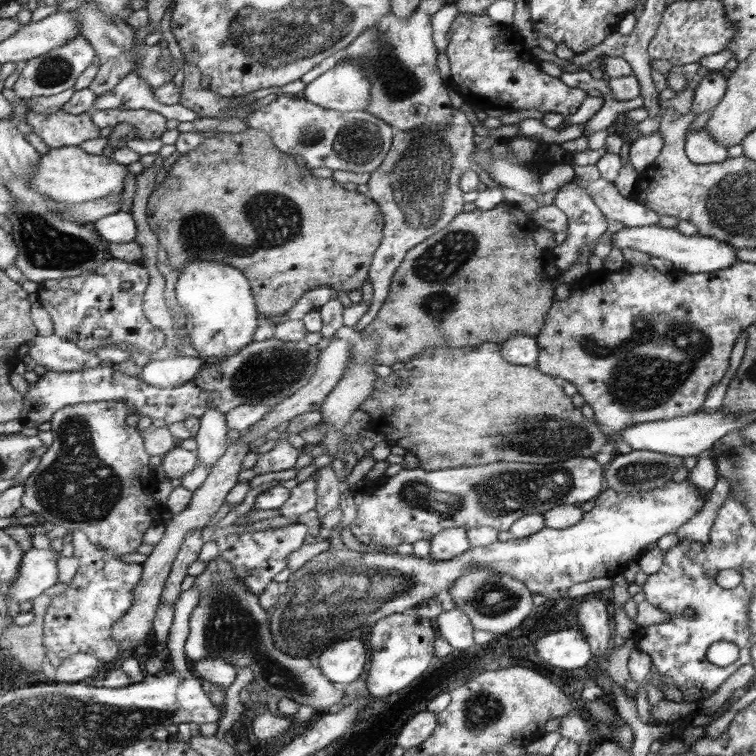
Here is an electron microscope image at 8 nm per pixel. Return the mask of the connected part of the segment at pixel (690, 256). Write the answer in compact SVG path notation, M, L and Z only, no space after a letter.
M641 226L640 228L628 228L614 232L611 236L612 246L618 250L632 249L646 252L650 256L658 256L664 260L673 262L673 268L680 269L686 273L703 273L728 268L737 260L735 254L736 248L730 246L727 242L716 240L710 236L691 235L686 236L678 229L670 229L666 227L656 226Z

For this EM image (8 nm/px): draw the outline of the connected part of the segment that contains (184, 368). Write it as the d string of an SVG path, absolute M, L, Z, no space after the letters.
M200 357L155 358L140 371L140 379L158 388L174 388L190 382L206 364Z

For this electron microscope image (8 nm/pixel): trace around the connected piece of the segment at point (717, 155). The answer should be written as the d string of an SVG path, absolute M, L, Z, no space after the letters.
M704 127L686 131L685 153L698 164L719 163L729 158L727 146L720 144Z

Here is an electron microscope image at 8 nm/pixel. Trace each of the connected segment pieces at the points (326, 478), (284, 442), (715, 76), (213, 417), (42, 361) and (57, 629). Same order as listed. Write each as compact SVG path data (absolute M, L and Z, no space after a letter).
M320 468L316 470L310 478L314 478L317 484L318 504L315 508L318 518L321 521L322 517L335 508L338 508L340 495L343 493L341 482L333 472L333 468Z
M283 432L270 452L258 454L256 465L252 468L256 475L294 469L302 451L288 443L288 436L288 432Z
M711 72L698 80L690 111L698 116L706 110L712 110L724 98L727 89L726 80L720 72Z
M212 403L206 413L200 417L200 430L195 437L197 456L200 463L214 466L231 445L228 439L226 414L214 409Z
M53 333L50 336L35 336L29 340L27 354L48 371L68 372L83 368L90 352L77 344Z
M74 531L71 542L74 545L73 556L78 559L80 566L69 583L69 589L52 598L52 602L44 614L43 645L45 646L45 656L55 668L58 668L63 660L69 658L71 654L80 652L95 656L104 663L117 656L118 644L113 637L114 624L128 614L129 608L133 606L133 591L136 590L137 584L141 582L144 575L144 568L141 564L128 564L128 562L117 560L92 544L82 531Z

